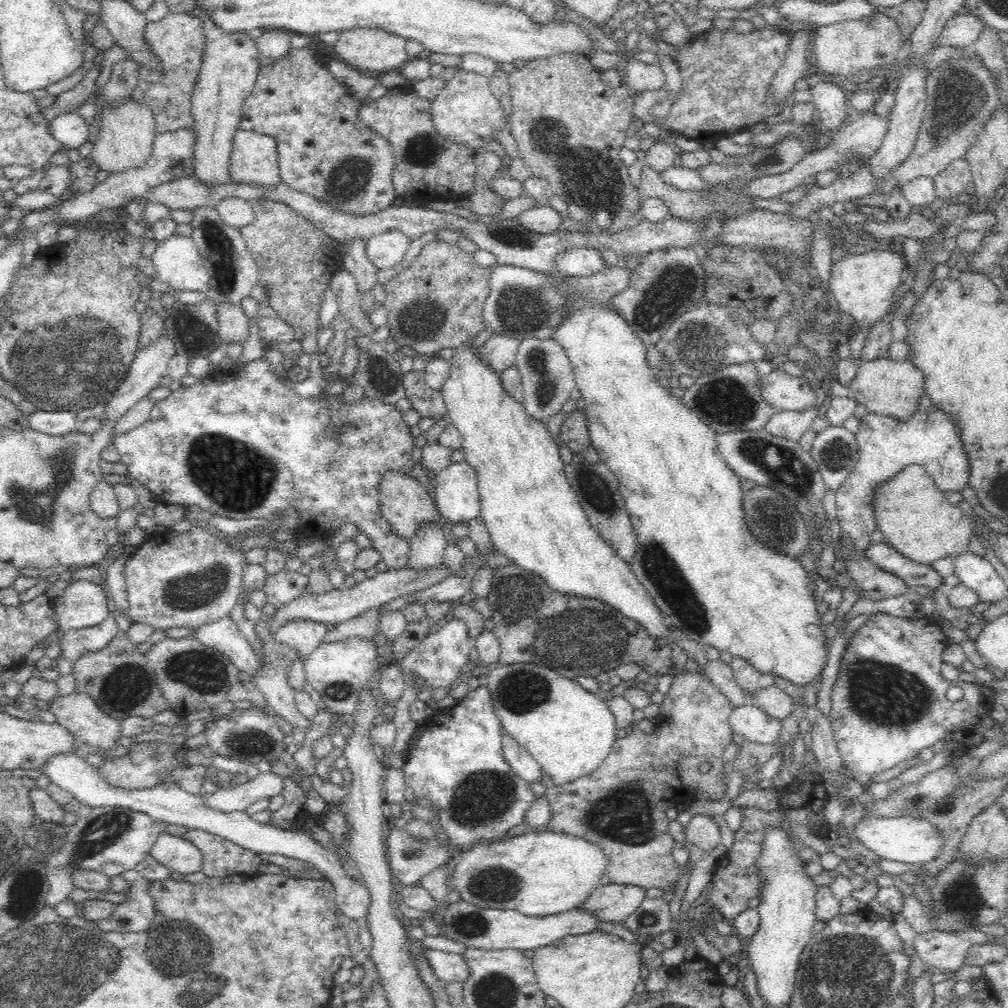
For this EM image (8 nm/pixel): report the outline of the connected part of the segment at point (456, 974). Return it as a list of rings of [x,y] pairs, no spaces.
[[[424,948],[423,955],[442,982],[464,982],[470,974],[463,956],[448,951]]]

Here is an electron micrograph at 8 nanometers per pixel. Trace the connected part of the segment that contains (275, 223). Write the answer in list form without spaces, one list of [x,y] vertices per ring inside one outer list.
[[[256,202],[252,203],[254,222],[240,228],[242,239],[246,242],[248,251],[259,266],[259,283],[267,291],[271,307],[293,328],[300,328],[308,334],[317,330],[318,315],[324,291],[329,288],[334,274],[342,267],[342,250],[338,243],[325,234],[321,228],[299,216],[292,208],[282,202]]]

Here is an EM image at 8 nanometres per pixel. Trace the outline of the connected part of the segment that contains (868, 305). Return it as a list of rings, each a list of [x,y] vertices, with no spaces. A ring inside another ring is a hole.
[[[876,246],[866,254],[846,254],[842,260],[832,265],[830,274],[829,300],[837,306],[840,313],[849,314],[859,326],[870,328],[876,324],[888,311],[896,296],[896,290],[901,285],[904,277],[904,258],[887,249],[886,246]]]

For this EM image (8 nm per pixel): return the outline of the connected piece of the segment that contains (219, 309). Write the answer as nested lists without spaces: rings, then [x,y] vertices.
[[[218,304],[216,306],[216,318],[218,319],[219,338],[223,344],[242,343],[249,338],[250,320],[242,310],[242,305]]]

